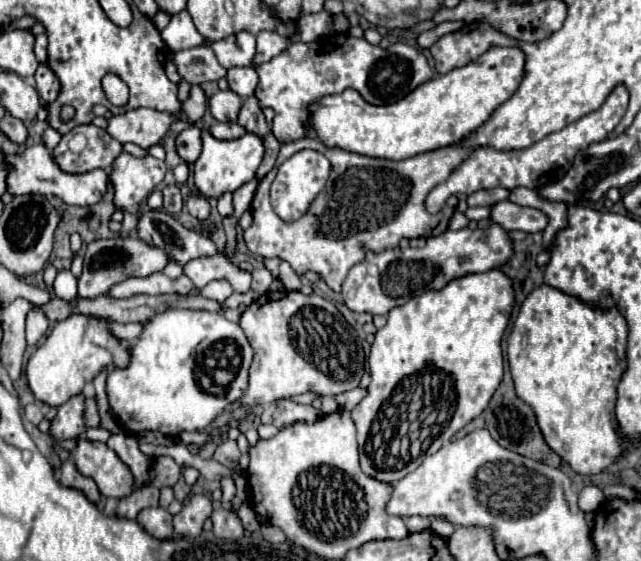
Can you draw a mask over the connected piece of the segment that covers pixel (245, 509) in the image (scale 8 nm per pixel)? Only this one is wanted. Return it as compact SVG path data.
M242 505L238 509L238 517L240 517L240 521L242 521L246 531L250 531L250 533L258 533L260 531L260 523L258 523L256 513L254 513L254 509L250 505Z

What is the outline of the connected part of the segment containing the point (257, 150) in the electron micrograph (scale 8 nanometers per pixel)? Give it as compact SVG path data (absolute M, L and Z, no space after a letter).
M204 131L202 155L194 163L196 193L202 197L214 197L214 199L222 197L224 193L234 193L240 185L254 179L262 157L264 157L264 145L260 143L258 135L246 133L244 137L234 139L234 141L218 141L218 139L212 139L208 131Z

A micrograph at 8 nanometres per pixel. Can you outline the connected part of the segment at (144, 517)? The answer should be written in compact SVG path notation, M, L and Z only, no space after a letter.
M162 507L142 509L138 515L138 523L156 539L172 539L174 535L172 515Z

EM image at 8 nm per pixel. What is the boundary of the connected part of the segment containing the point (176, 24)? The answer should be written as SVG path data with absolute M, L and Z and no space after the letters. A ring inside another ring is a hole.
M182 11L180 15L174 15L168 23L168 27L162 31L162 39L166 43L166 47L170 51L184 51L196 45L202 45L204 39L202 35L196 31L192 17L188 15L188 11Z

